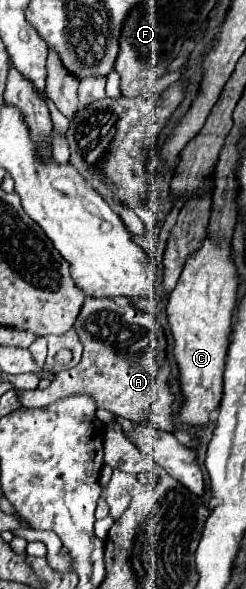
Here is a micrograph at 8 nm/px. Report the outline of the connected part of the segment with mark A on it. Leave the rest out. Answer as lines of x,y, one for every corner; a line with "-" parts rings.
86,296
80,314
74,320
74,330
84,346
82,360
76,368
64,370
46,390
20,390
24,406
48,406
72,394
88,394
98,408
106,408
126,420
150,420
158,430
174,430
172,396
168,392
170,364
166,360
166,338
154,316
148,316
132,306
118,306
112,298

